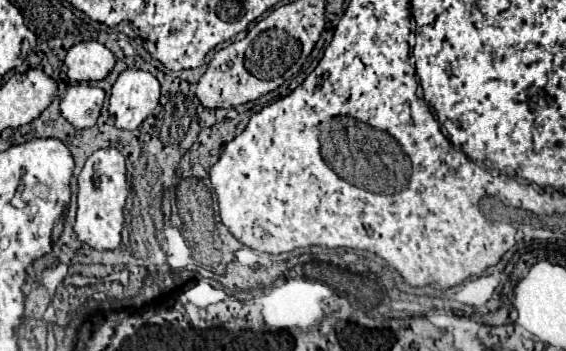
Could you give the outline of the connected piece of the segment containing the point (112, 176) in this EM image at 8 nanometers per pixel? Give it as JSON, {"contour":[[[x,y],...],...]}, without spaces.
{"contour":[[[101,148],[95,150],[79,178],[79,194],[77,194],[77,222],[73,226],[77,238],[91,248],[97,250],[113,250],[121,242],[121,228],[123,228],[123,206],[127,200],[127,178],[125,178],[125,158],[117,148]]]}

